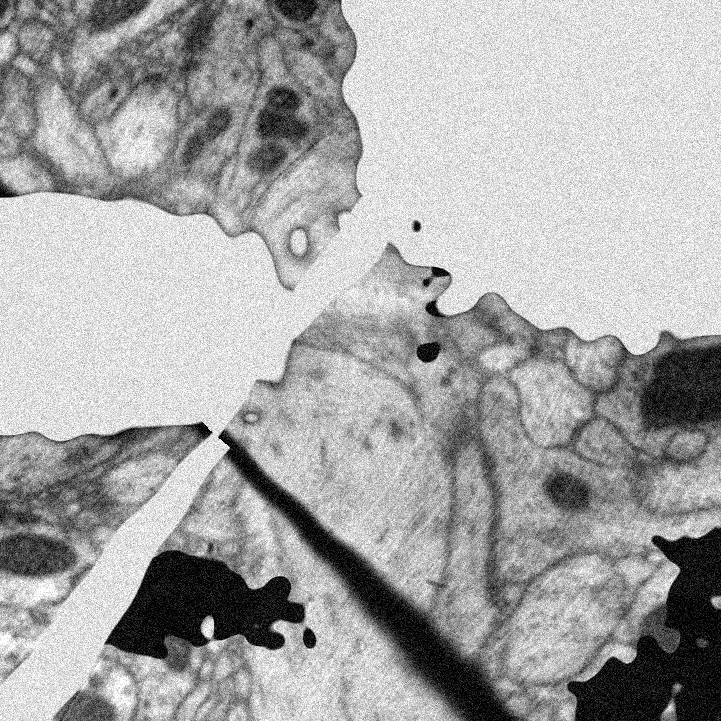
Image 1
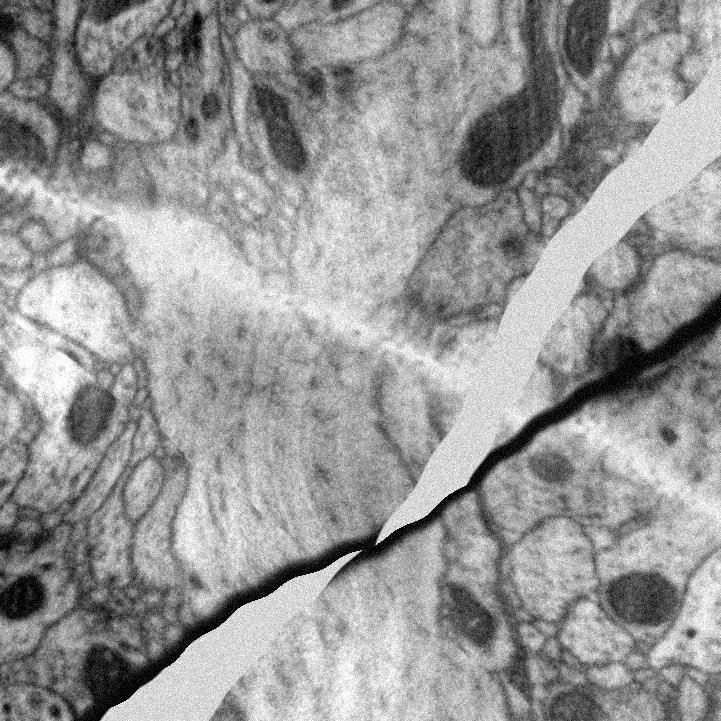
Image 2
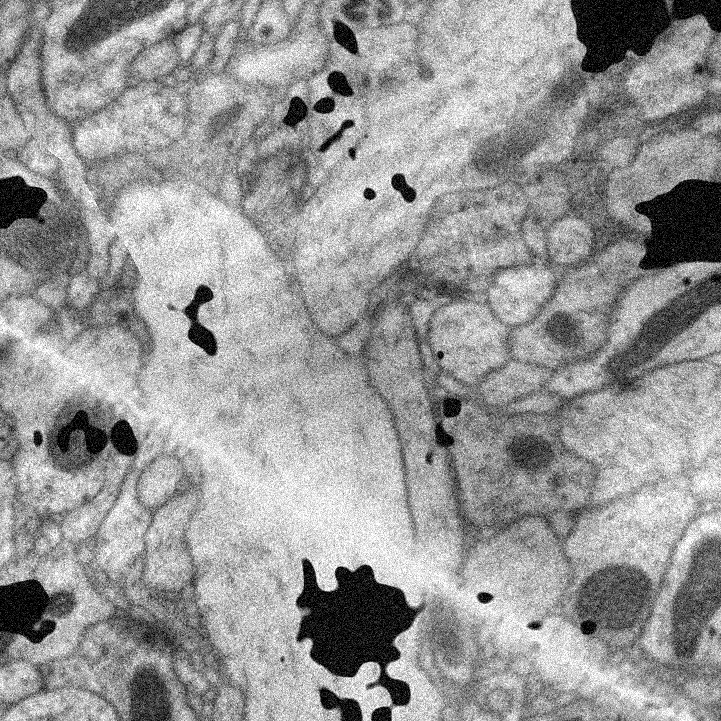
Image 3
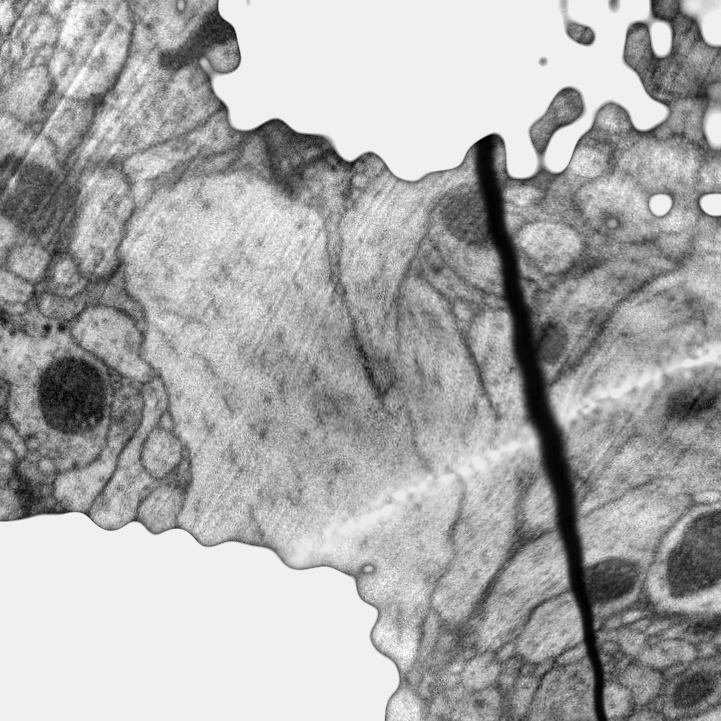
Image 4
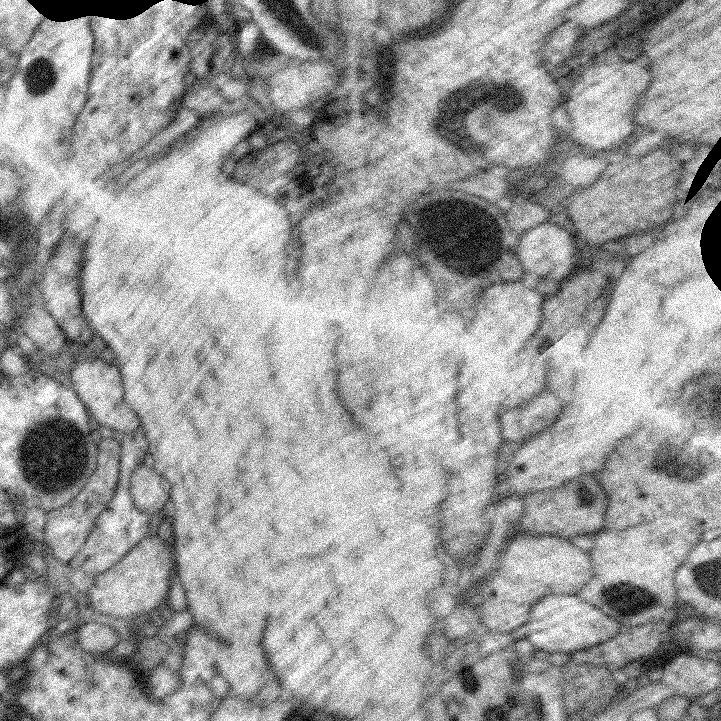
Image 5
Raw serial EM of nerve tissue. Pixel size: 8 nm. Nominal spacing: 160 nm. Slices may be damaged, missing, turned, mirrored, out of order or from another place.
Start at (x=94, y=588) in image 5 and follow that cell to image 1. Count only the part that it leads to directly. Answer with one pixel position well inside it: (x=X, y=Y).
(x=209, y=520)

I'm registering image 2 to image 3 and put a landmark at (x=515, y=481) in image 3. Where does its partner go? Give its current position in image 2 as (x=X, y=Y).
(x=540, y=496)

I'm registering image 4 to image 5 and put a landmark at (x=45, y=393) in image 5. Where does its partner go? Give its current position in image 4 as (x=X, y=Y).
(x=52, y=335)

